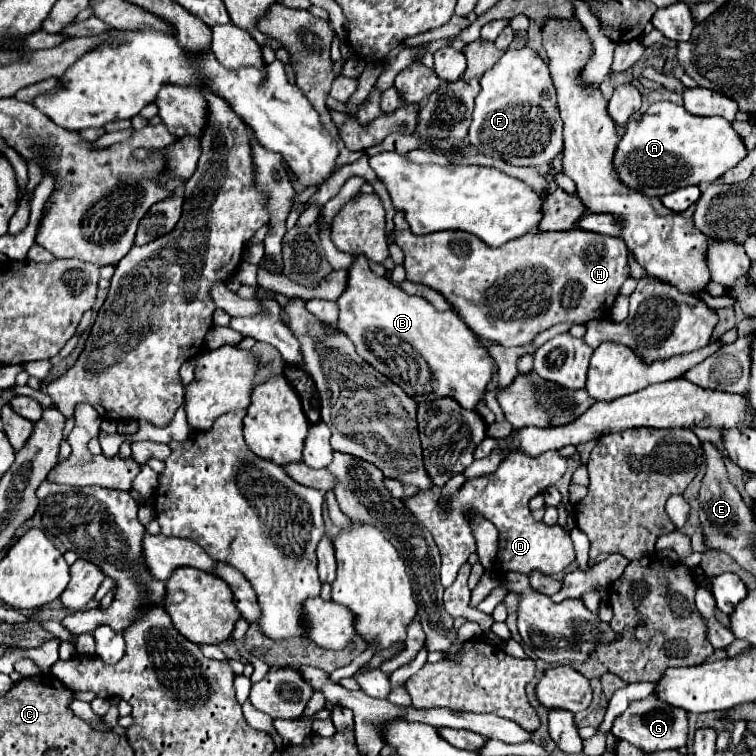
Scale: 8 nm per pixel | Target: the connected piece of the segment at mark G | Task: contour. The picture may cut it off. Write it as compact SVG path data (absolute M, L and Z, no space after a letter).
M650 695L642 701L632 701L628 705L628 709L616 717L616 721L612 725L612 733L618 739L632 743L646 753L664 751L664 749L678 749L678 747L686 745L688 719L686 719L686 711L672 707L672 705L656 699L654 695Z

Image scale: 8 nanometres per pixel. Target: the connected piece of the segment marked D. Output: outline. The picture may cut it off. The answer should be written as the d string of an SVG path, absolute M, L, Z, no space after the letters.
M546 451L540 457L528 457L524 453L510 453L500 467L486 477L476 477L466 481L452 497L448 507L440 507L440 495L434 489L418 491L412 497L406 497L406 507L414 513L414 517L428 527L432 533L440 555L442 555L442 585L450 587L458 575L458 569L468 561L470 553L476 551L476 541L472 537L470 519L472 515L480 515L492 521L500 535L498 559L500 559L500 573L518 571L530 575L532 571L542 571L546 575L556 575L564 571L574 559L574 547L570 537L562 531L559 524L544 525L536 521L528 509L528 501L542 493L546 487L554 485L566 471L566 457L560 451Z

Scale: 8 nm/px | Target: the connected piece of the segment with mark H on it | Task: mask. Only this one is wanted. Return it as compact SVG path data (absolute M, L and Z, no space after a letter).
M398 213L394 217L394 227L396 227L396 243L400 245L400 249L404 251L406 259L404 259L404 267L406 267L406 279L412 281L412 283L420 283L420 285L426 285L434 291L440 291L446 301L452 303L452 309L454 313L480 337L480 339L486 339L486 341L494 341L498 345L504 345L504 347L518 347L518 345L528 345L534 341L534 337L546 329L550 329L552 325L556 323L564 323L564 321L570 321L570 323L588 323L592 319L606 319L616 297L618 297L618 291L622 287L622 283L630 277L630 267L628 267L628 249L626 249L626 243L620 239L620 237L608 237L608 235L600 235L600 233L588 233L588 231L582 231L582 229L570 229L570 231L560 231L560 233L526 233L518 239L512 239L510 243L502 245L502 247L486 247L486 243L482 243L478 237L470 235L470 233L464 233L464 231L442 231L442 233L434 233L434 235L424 235L424 237L418 237L418 235L412 235L408 229L406 229L406 221L404 221L404 215Z

